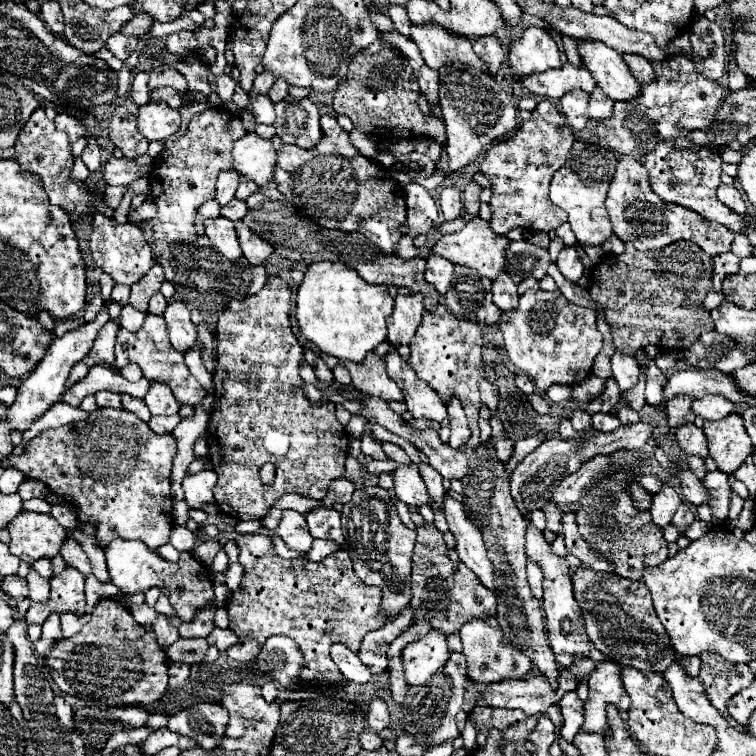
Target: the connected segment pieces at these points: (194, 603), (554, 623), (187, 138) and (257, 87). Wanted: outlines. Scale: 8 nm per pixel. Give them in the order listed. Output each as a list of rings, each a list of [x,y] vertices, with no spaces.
[[[114,540],[104,552],[114,586],[118,586],[124,594],[138,594],[148,592],[150,588],[160,588],[168,594],[170,604],[182,622],[192,622],[194,614],[204,606],[216,606],[210,570],[206,570],[190,552],[182,552],[176,564],[162,560],[140,540]]]
[[[530,514],[526,516],[528,522],[528,532],[526,532],[526,556],[528,560],[536,562],[542,568],[544,574],[544,598],[542,598],[542,606],[546,612],[546,634],[550,640],[550,648],[556,654],[556,660],[560,660],[560,666],[570,666],[572,660],[576,658],[586,658],[592,642],[586,636],[586,628],[584,628],[584,620],[582,620],[582,610],[574,598],[572,592],[572,576],[570,576],[570,564],[566,558],[560,558],[552,552],[550,544],[544,540],[542,530],[538,530],[532,522],[530,522]]]
[[[208,108],[194,114],[186,132],[180,138],[170,136],[164,140],[164,148],[150,170],[150,194],[156,204],[156,218],[140,224],[146,242],[194,242],[198,238],[194,230],[194,218],[200,204],[214,198],[214,186],[220,170],[234,170],[232,144],[244,136],[246,130],[240,118],[226,108]]]
[[[264,70],[262,74],[258,74],[258,76],[256,76],[256,80],[254,80],[252,96],[256,96],[256,94],[266,94],[266,92],[272,88],[274,80],[276,80],[276,76],[274,76],[272,72],[268,72],[268,70]]]

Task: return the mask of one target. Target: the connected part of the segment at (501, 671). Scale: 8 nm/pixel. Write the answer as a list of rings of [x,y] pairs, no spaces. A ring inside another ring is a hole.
[[[484,616],[484,618],[468,620],[468,624],[460,628],[462,654],[466,656],[466,662],[468,662],[468,678],[478,684],[492,684],[506,678],[522,680],[532,670],[532,662],[528,660],[528,656],[524,656],[524,652],[514,650],[510,644],[504,644],[504,634],[500,626],[490,624],[490,622],[498,622],[498,618]]]

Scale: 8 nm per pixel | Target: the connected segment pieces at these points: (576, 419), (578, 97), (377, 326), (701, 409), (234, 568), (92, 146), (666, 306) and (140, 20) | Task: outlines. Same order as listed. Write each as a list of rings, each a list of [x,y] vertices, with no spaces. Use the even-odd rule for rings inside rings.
[[[574,410],[570,420],[572,420],[572,426],[574,426],[578,432],[592,428],[592,418],[590,418],[590,414],[588,414],[586,410]]]
[[[572,90],[560,98],[562,114],[568,124],[576,130],[582,130],[588,124],[588,94],[580,90]]]
[[[312,262],[304,274],[302,284],[298,286],[296,298],[296,320],[300,332],[306,340],[314,342],[322,352],[336,356],[338,360],[360,362],[368,352],[372,352],[380,342],[386,340],[386,314],[392,314],[394,298],[388,294],[388,286],[364,282],[354,268],[348,268],[344,262]]]
[[[708,394],[708,396],[694,400],[692,410],[694,410],[694,414],[698,414],[706,420],[722,420],[728,414],[734,414],[734,412],[740,414],[744,410],[744,406],[736,406],[734,402],[730,402],[724,396],[710,396]]]
[[[232,562],[232,564],[228,564],[228,568],[226,568],[226,586],[232,590],[232,592],[236,592],[238,588],[240,588],[240,580],[242,580],[242,572],[244,572],[244,568],[238,564],[238,562]]]
[[[88,138],[88,144],[82,152],[82,160],[90,172],[96,172],[100,168],[100,146],[96,144],[94,138]]]
[[[676,242],[662,250],[638,252],[632,244],[626,244],[624,254],[616,256],[614,264],[600,262],[590,274],[590,296],[600,304],[608,324],[612,326],[612,338],[618,352],[636,354],[648,344],[668,350],[690,348],[702,332],[714,330],[710,312],[704,308],[704,298],[712,288],[712,258],[692,242]]]
[[[134,14],[132,20],[128,20],[128,22],[122,24],[120,32],[126,34],[126,36],[142,36],[152,26],[152,22],[154,20],[148,14]]]

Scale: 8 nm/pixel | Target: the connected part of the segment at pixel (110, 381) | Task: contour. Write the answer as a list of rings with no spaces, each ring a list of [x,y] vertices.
[[[98,364],[98,366],[92,366],[86,378],[82,378],[80,382],[76,382],[72,388],[66,390],[66,394],[62,396],[62,402],[68,402],[70,406],[80,406],[84,396],[94,394],[98,390],[112,390],[118,394],[130,394],[136,398],[144,398],[148,388],[150,388],[150,382],[144,378],[138,382],[128,382],[120,374],[112,372],[112,368]]]

